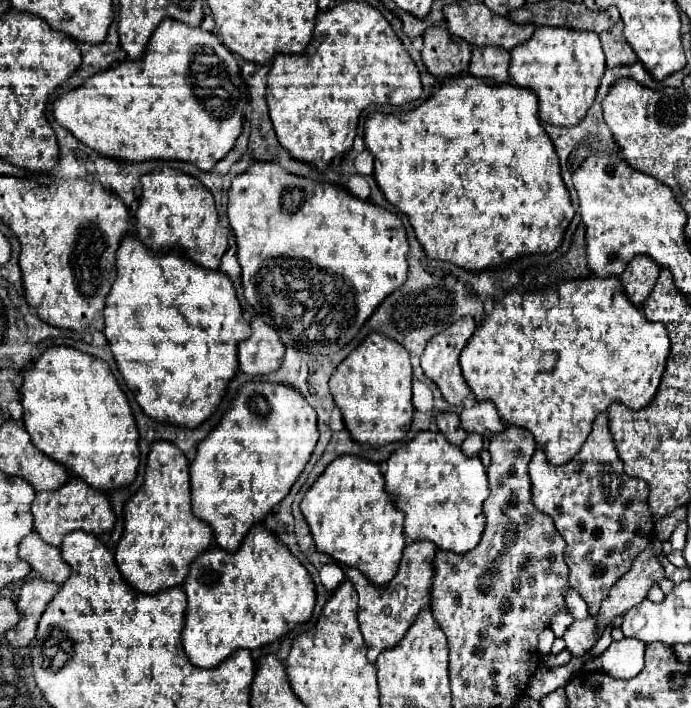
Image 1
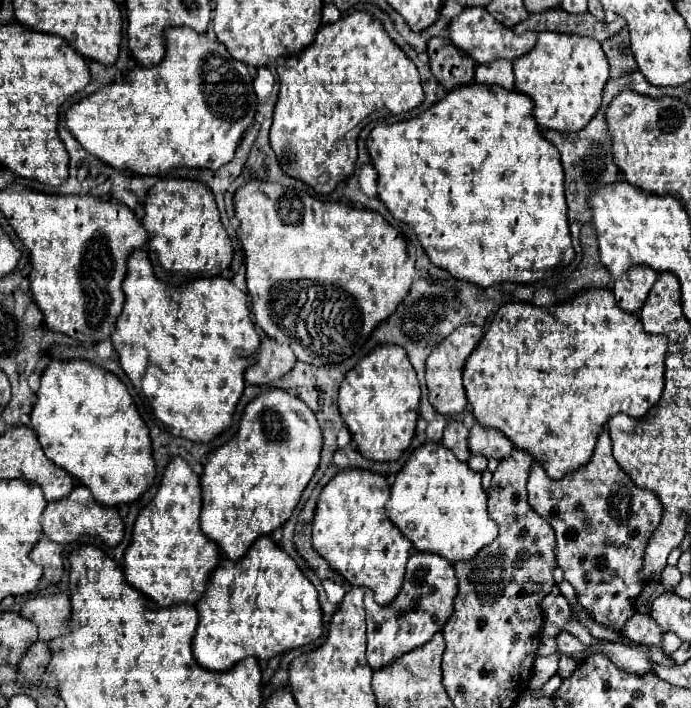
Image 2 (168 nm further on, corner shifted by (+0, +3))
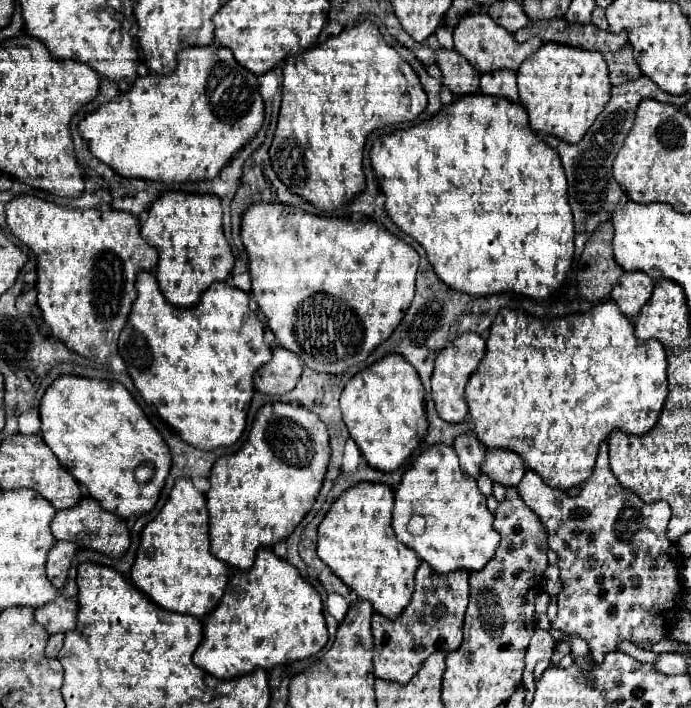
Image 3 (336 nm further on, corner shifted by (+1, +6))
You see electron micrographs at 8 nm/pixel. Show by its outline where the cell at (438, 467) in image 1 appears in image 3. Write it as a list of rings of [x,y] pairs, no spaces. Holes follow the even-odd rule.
[[[436,444],[436,446],[430,446],[426,452],[422,452],[412,464],[412,468],[406,470],[394,494],[396,494],[396,504],[394,504],[392,526],[394,526],[396,538],[408,548],[412,548],[420,556],[420,560],[424,560],[434,572],[438,574],[450,574],[456,570],[478,572],[486,566],[488,560],[494,558],[494,552],[500,544],[500,534],[492,526],[494,514],[488,510],[486,496],[478,490],[476,480],[464,476],[464,472],[460,470],[454,448]]]

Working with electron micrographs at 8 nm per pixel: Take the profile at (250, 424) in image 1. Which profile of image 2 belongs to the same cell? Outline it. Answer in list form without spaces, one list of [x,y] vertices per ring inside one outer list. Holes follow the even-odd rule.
[[[269,387],[247,403],[237,433],[225,445],[207,455],[201,475],[201,531],[219,545],[227,559],[241,559],[241,555],[245,555],[259,535],[273,533],[291,517],[291,511],[317,469],[321,443],[323,435],[317,417],[305,403],[301,403],[301,399],[297,399],[297,395]]]

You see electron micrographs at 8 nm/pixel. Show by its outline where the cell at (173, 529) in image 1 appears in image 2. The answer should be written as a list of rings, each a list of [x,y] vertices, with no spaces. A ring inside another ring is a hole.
[[[173,457],[163,473],[157,495],[137,515],[131,545],[123,555],[123,571],[131,587],[145,593],[161,607],[173,603],[195,603],[205,589],[209,571],[217,565],[219,547],[201,533],[201,489],[199,477],[183,457]]]

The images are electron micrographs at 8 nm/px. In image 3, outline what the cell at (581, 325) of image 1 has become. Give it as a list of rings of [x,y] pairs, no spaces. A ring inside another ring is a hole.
[[[608,300],[608,302],[600,302],[596,304],[590,312],[584,314],[574,314],[574,316],[566,316],[566,318],[558,318],[558,320],[534,320],[522,312],[514,312],[510,308],[502,308],[490,328],[490,336],[486,342],[486,354],[484,360],[480,362],[478,370],[470,376],[468,386],[466,386],[466,402],[468,402],[468,414],[470,420],[474,424],[474,432],[476,438],[486,446],[486,448],[502,448],[502,450],[510,450],[516,452],[524,464],[528,468],[532,468],[536,474],[542,476],[542,480],[550,486],[550,488],[560,488],[560,490],[568,490],[568,488],[576,488],[580,484],[584,484],[594,470],[596,464],[596,454],[598,454],[598,446],[600,442],[608,440],[608,436],[614,430],[620,430],[624,434],[632,434],[632,436],[642,436],[646,432],[650,432],[662,412],[666,394],[668,394],[668,382],[666,382],[666,352],[664,346],[658,340],[644,340],[640,342],[634,336],[634,326],[630,324],[630,320],[618,310],[618,306]]]

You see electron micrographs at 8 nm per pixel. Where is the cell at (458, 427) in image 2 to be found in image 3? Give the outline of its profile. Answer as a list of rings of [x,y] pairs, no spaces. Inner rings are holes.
[[[472,434],[458,436],[454,442],[454,450],[460,458],[462,472],[470,478],[478,478],[482,472],[482,462],[484,462],[484,454],[486,454],[486,448],[478,442],[478,438]]]

